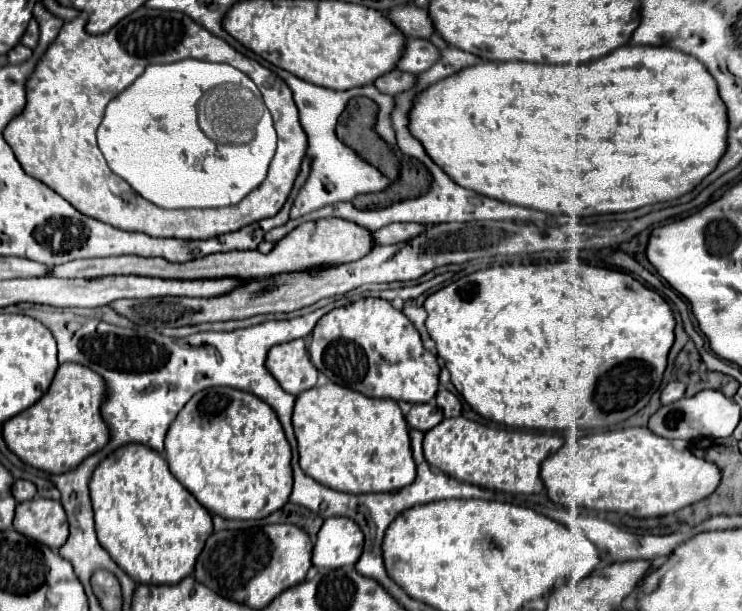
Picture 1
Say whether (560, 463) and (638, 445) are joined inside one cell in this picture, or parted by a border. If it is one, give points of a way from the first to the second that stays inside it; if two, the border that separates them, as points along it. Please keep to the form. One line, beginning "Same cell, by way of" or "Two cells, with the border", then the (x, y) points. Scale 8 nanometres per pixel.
Same cell, by way of (565, 469), (594, 467)

